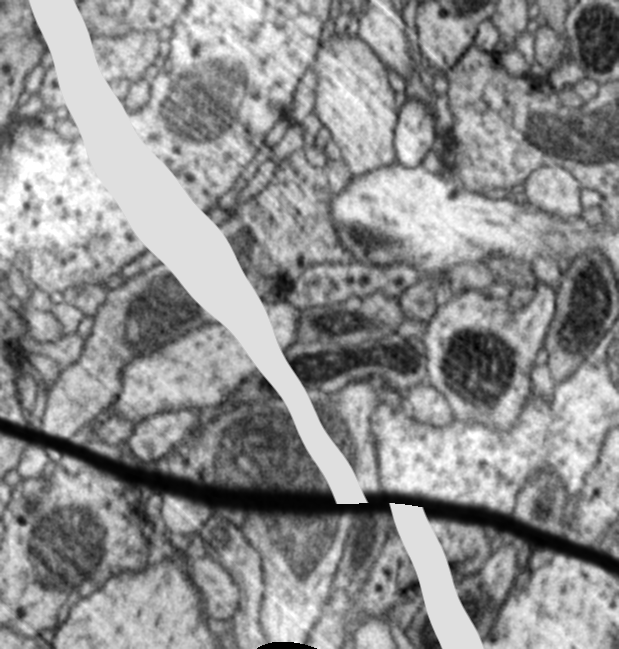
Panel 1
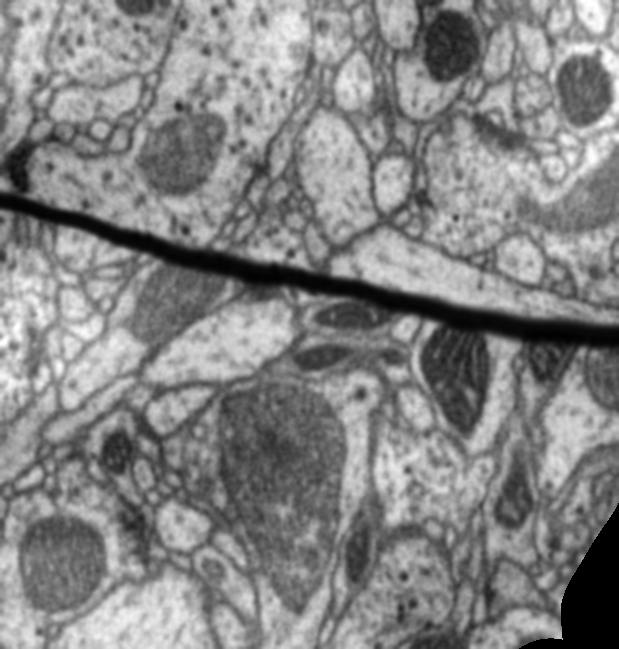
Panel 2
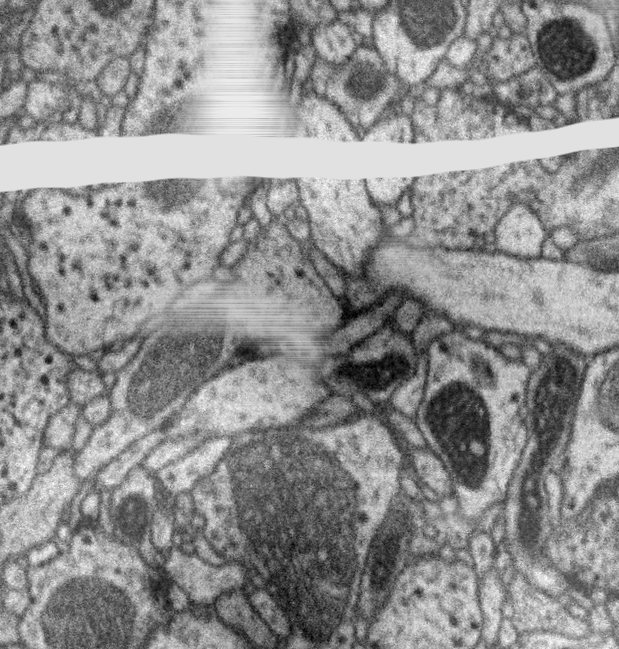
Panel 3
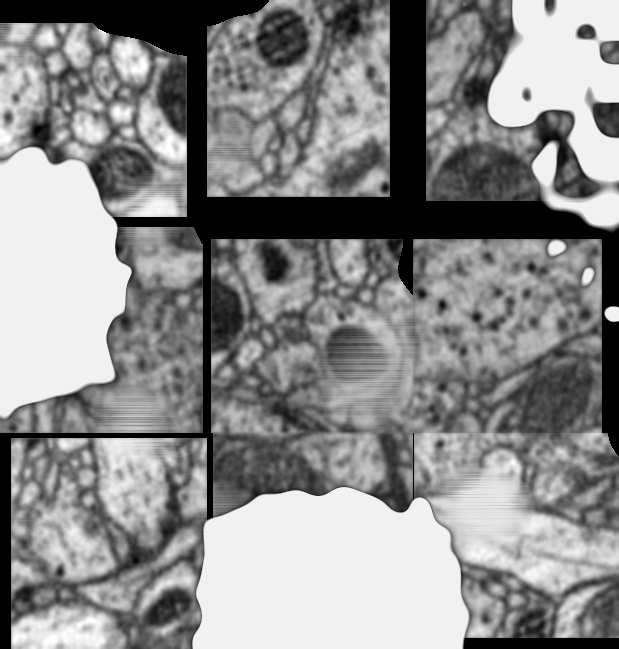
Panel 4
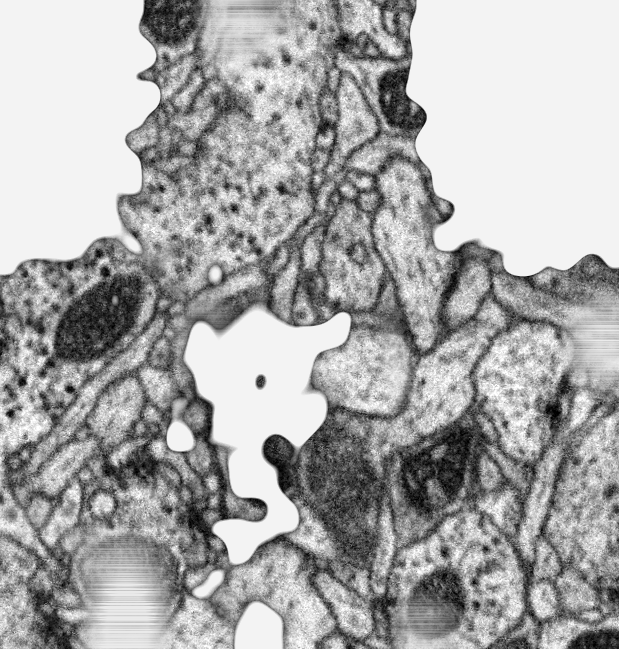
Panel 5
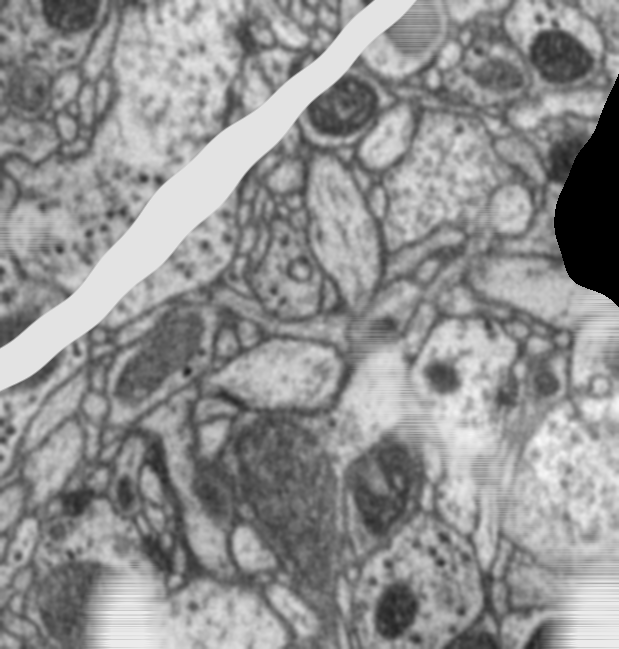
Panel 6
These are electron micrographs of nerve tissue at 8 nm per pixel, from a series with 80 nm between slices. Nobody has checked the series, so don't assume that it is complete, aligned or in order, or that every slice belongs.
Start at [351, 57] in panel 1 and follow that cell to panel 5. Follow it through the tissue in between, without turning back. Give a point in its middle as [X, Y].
[410, 234]

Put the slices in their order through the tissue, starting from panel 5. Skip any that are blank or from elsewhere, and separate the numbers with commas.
5, 6, 4, 3, 2, 1

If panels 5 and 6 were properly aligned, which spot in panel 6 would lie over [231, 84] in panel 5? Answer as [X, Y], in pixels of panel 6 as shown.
[133, 80]

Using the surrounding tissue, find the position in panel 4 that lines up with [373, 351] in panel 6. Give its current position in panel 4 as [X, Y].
[168, 623]

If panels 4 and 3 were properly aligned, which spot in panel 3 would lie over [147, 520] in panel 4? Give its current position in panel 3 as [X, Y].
[366, 269]

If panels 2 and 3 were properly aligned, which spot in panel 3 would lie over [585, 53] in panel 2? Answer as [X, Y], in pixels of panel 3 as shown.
[561, 18]

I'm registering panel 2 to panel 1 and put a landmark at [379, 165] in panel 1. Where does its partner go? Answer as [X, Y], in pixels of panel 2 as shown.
[356, 222]

